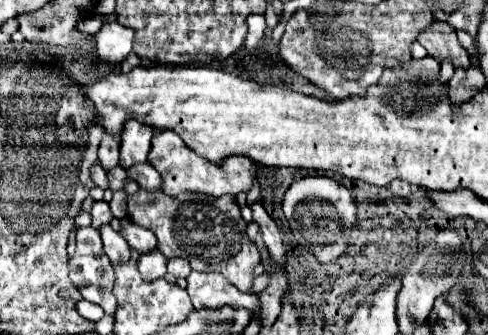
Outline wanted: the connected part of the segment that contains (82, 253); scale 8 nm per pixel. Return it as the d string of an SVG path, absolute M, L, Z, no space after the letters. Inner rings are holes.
M80 227L78 229L78 233L76 233L76 251L74 251L72 259L68 261L68 271L70 271L72 283L78 287L78 291L82 293L82 297L86 301L98 303L108 315L116 313L116 297L112 293L114 267L110 265L110 259L106 257L106 253L102 249L100 233L94 227Z

